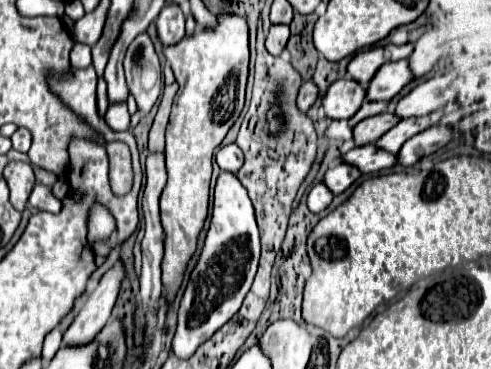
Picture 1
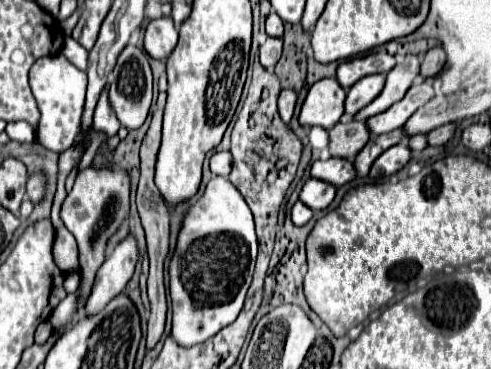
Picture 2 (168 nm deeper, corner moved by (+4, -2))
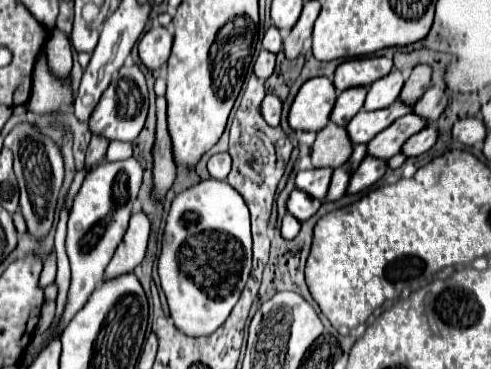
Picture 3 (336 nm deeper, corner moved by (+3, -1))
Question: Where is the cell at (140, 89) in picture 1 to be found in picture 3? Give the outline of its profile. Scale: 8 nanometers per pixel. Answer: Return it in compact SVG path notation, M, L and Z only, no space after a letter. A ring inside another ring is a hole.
M126 63L124 67L120 67L120 71L112 79L110 87L102 93L100 103L96 105L96 109L94 109L88 123L90 123L92 133L106 135L110 141L114 141L114 139L134 141L138 137L138 133L142 131L142 127L144 127L146 113L148 113L146 77L144 77L144 73L140 71L140 67L136 63Z

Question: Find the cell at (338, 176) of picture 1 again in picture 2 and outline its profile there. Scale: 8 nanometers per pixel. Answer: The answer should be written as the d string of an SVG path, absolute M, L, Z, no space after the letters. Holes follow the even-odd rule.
M309 178L299 192L299 202L303 202L307 208L311 208L315 212L315 210L325 210L331 204L333 196L335 196L333 186L327 186L321 180Z

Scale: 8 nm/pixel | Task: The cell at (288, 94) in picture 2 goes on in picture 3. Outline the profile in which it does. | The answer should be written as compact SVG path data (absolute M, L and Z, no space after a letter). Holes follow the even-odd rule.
M268 93L262 103L262 115L270 125L280 125L280 113L282 113L282 99Z

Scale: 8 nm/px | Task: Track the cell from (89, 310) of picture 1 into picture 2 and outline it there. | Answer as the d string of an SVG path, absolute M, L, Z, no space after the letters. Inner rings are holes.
M127 234L105 258L101 268L97 270L97 278L93 284L93 292L87 300L85 314L95 314L103 310L103 306L119 296L127 282L131 280L135 266L139 260L139 248L133 234Z

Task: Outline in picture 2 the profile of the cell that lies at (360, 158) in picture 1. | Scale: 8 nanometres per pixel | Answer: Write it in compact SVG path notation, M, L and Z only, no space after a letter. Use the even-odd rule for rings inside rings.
M329 158L329 160L317 160L311 164L309 170L311 178L327 182L335 188L341 188L343 184L351 182L355 178L355 168L351 160L343 160L343 158Z

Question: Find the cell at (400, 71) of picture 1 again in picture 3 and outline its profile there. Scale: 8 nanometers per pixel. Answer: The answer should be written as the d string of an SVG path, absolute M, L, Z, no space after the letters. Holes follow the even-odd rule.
M352 87L348 91L342 91L336 99L332 121L338 125L348 125L350 119L362 109L366 93L368 93L368 87Z

